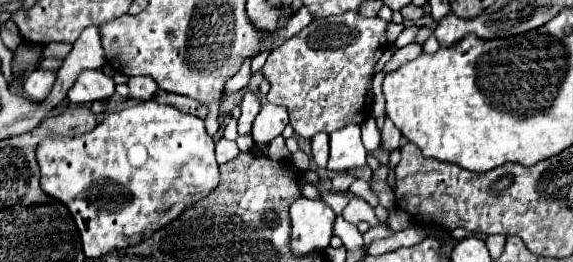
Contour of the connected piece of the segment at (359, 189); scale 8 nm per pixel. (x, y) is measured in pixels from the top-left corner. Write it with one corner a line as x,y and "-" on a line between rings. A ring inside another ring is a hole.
354,180
348,192
350,192
350,194
354,194
354,196
364,198
364,200
366,200
368,204
372,204
372,206
376,206
376,204
378,204
378,198
376,198
376,196
374,196
374,192
370,190
370,184
368,184
368,182
364,182
364,180

